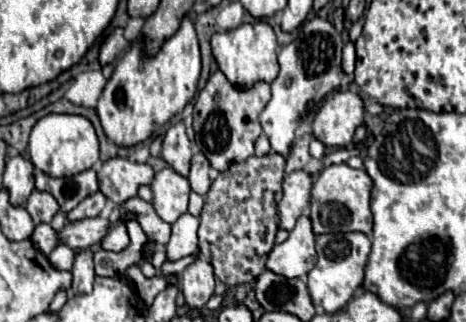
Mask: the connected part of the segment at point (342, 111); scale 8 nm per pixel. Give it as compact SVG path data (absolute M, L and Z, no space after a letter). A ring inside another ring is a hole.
M333 92L325 98L313 120L313 136L329 148L347 146L355 128L363 124L363 102L357 92Z

